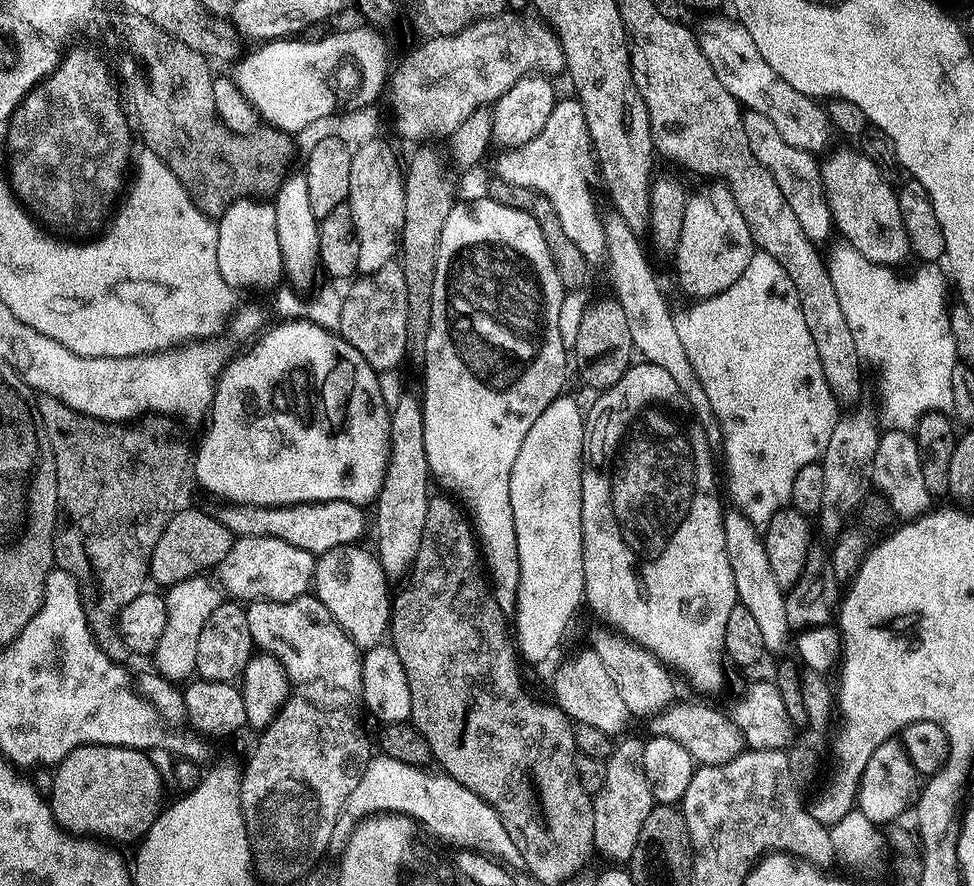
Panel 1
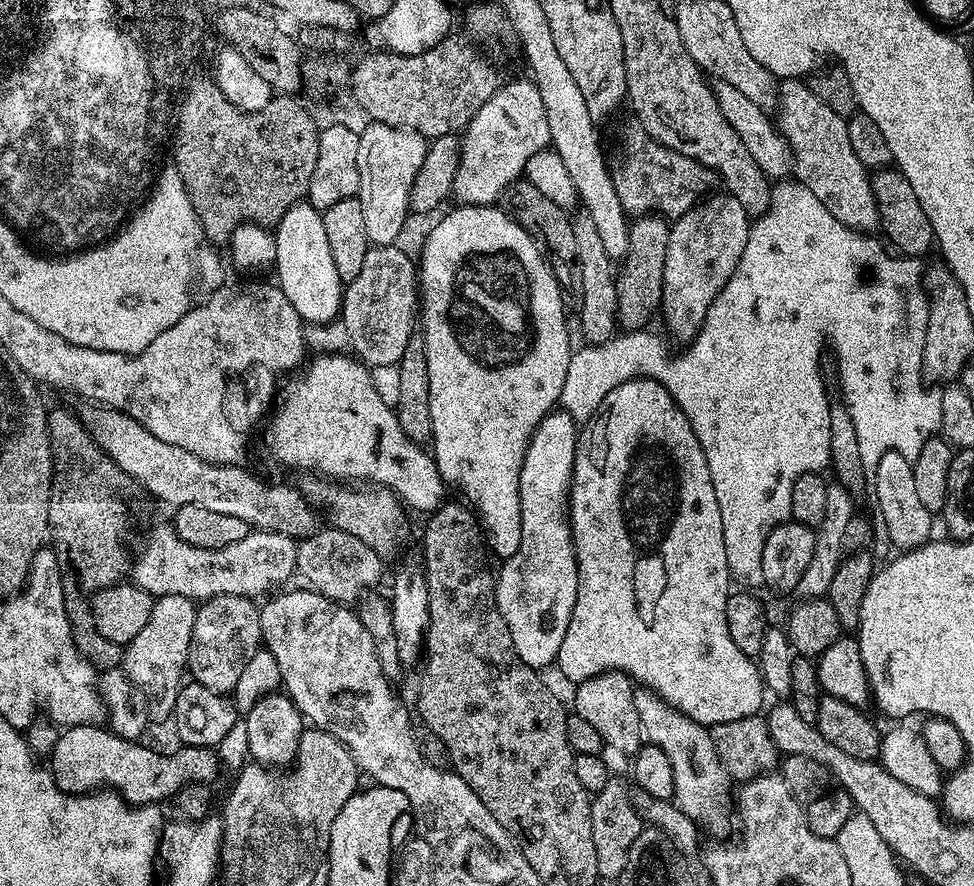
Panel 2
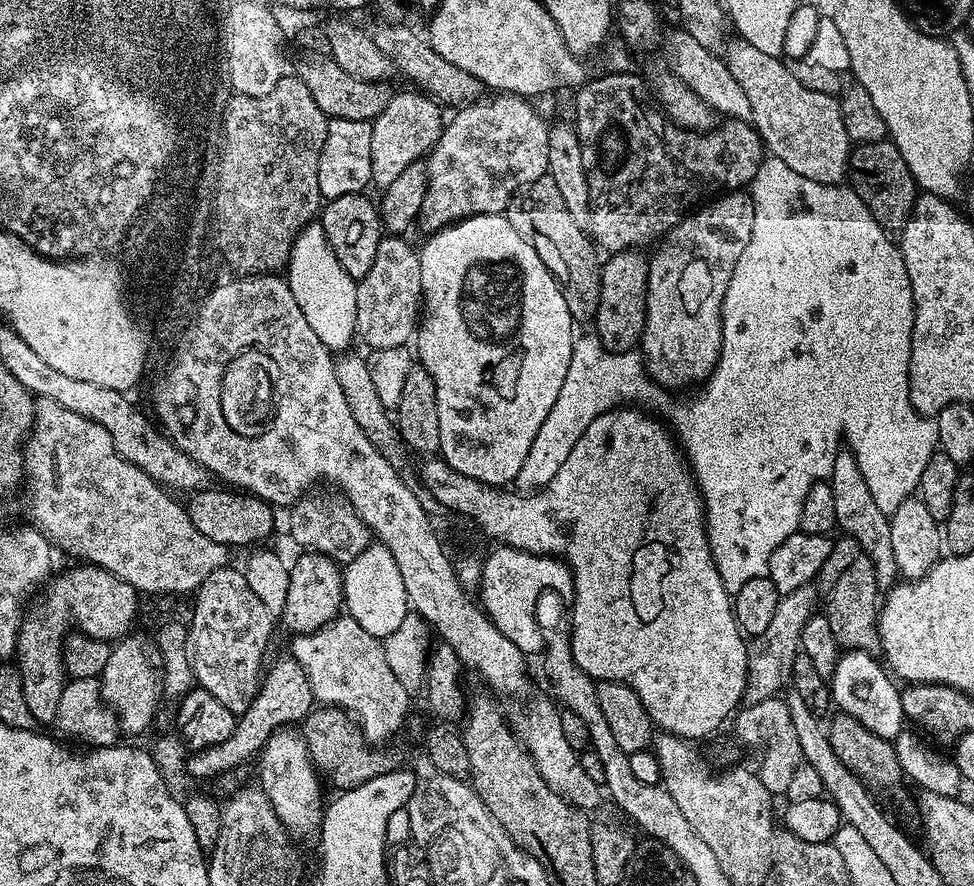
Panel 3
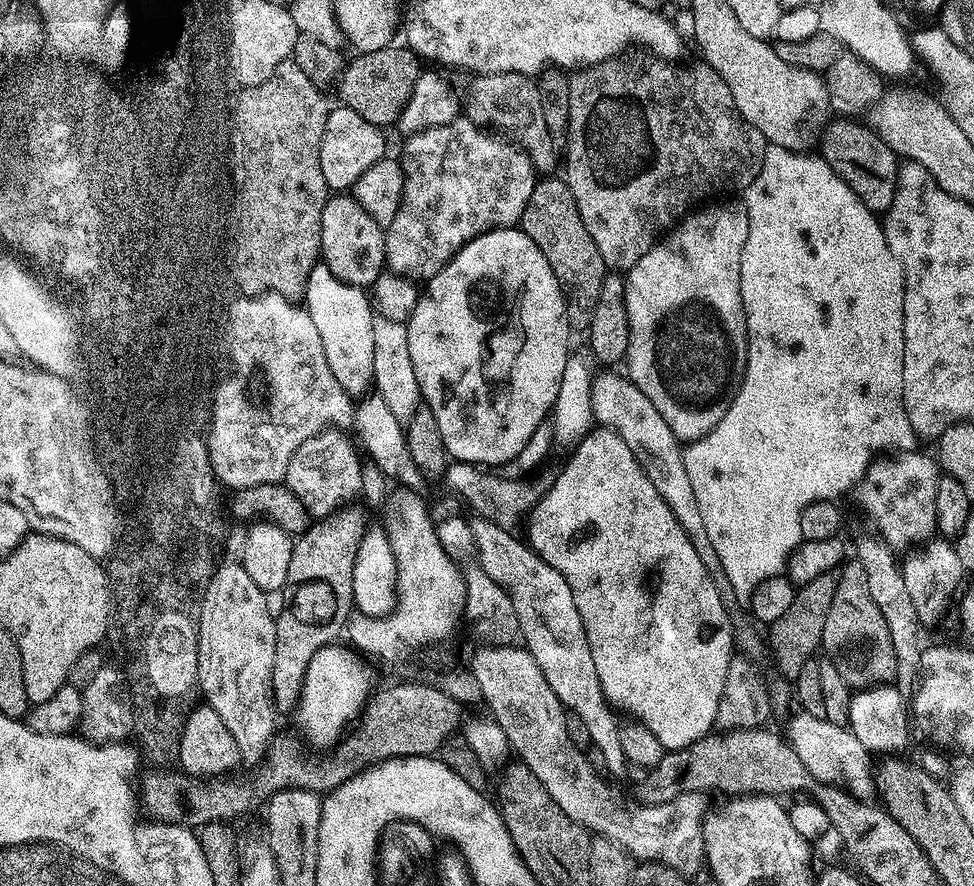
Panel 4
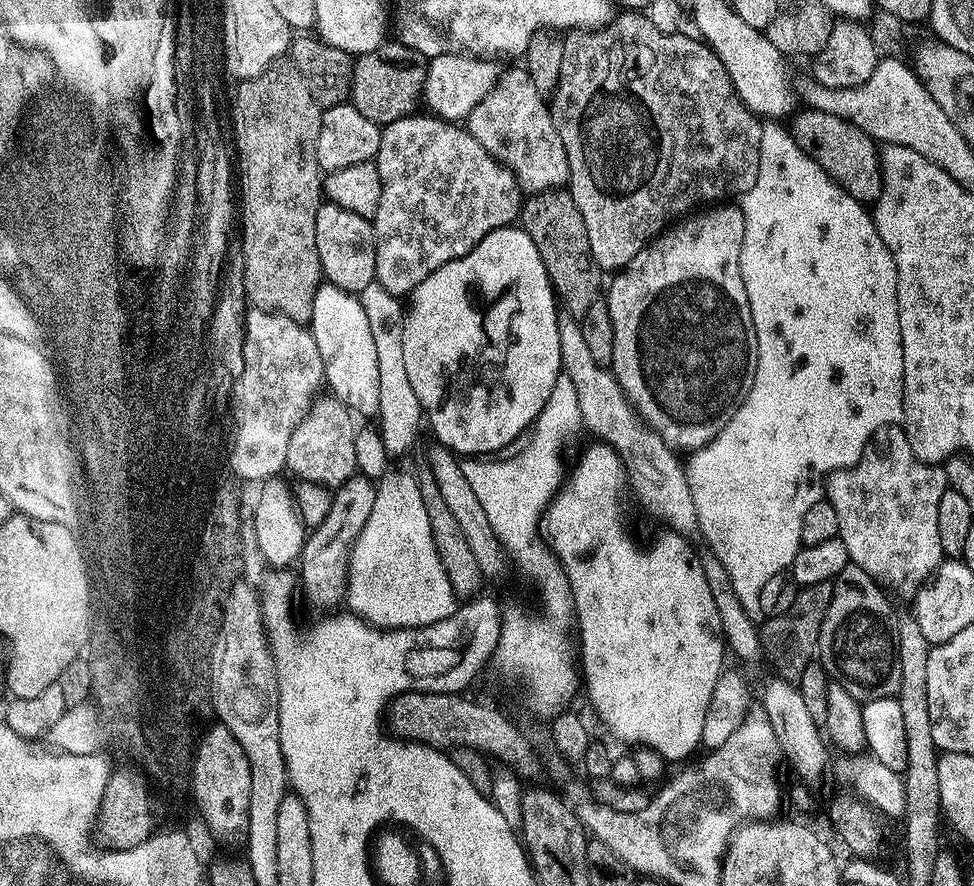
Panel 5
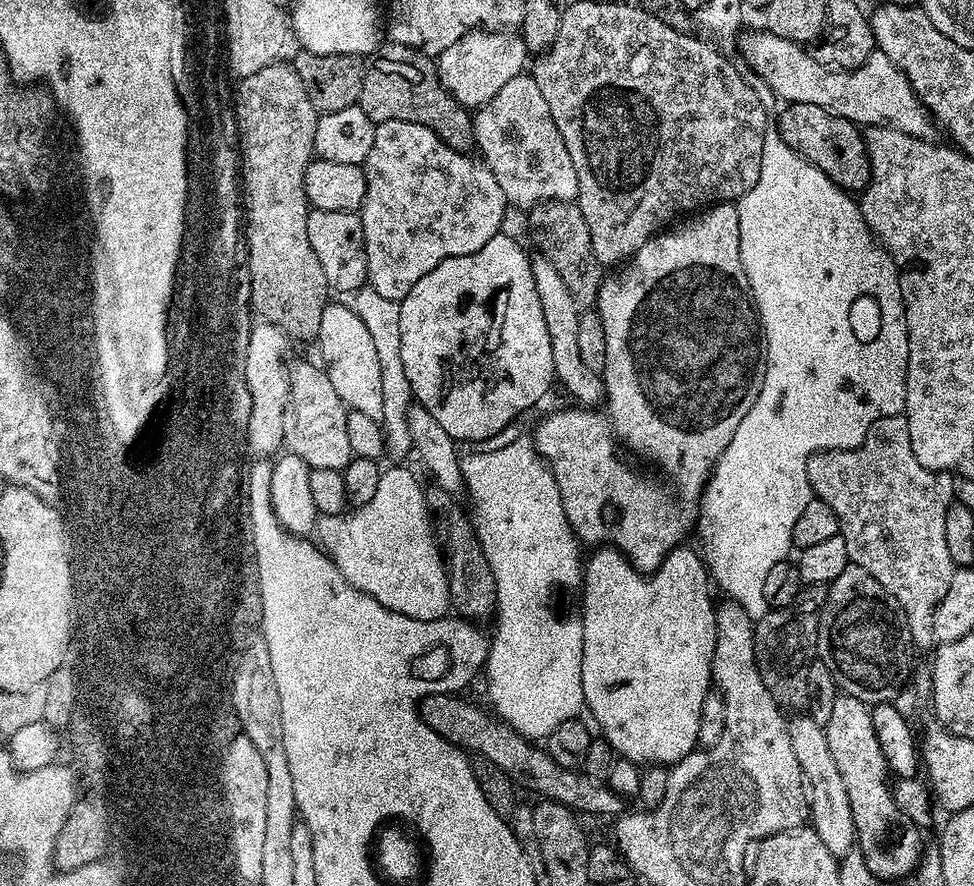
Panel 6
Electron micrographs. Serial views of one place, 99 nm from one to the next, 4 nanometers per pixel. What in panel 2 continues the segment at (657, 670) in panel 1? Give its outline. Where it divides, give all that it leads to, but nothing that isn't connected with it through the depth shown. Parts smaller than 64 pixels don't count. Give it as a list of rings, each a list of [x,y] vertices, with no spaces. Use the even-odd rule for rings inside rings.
[[[643,686],[636,688],[634,706],[638,709],[638,718],[644,731],[644,739],[658,746],[670,761],[674,770],[674,803],[697,825],[709,828],[722,838],[728,830],[728,812],[730,816],[730,777],[726,766],[719,758],[711,731],[705,725],[686,718],[674,706],[670,706],[657,692]]]

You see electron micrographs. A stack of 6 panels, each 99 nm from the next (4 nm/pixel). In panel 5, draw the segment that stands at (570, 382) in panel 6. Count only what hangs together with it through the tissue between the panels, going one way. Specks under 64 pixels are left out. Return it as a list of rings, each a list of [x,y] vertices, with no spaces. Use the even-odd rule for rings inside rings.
[[[561,318],[558,322],[558,342],[560,343],[560,363],[562,365],[563,375],[569,376],[574,381],[575,389],[578,390],[578,406],[582,409],[582,418],[584,419],[584,428],[587,431],[592,431],[597,441],[609,444],[616,452],[620,453],[620,459],[624,461],[624,471],[628,473],[628,479],[630,481],[631,491],[636,491],[636,496],[657,516],[658,519],[664,523],[664,526],[667,526],[671,531],[677,532],[683,540],[689,542],[696,542],[701,539],[700,527],[698,526],[698,510],[694,510],[694,497],[690,494],[690,482],[686,478],[684,473],[685,465],[682,463],[682,460],[679,460],[677,453],[674,451],[672,445],[665,442],[660,433],[656,432],[651,428],[647,421],[640,416],[640,413],[632,407],[630,401],[628,401],[628,396],[622,390],[622,386],[618,381],[616,381],[615,376],[612,375],[611,371],[605,365],[594,362],[593,356],[590,354],[590,349],[586,347],[586,338],[582,338],[582,330],[580,329],[580,320],[576,318]]]

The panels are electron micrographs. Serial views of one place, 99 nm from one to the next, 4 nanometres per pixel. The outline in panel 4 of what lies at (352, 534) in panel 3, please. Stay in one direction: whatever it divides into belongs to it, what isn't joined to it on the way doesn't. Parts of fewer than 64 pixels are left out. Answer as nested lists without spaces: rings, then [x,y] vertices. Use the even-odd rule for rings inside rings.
[[[323,432],[307,440],[296,451],[288,467],[286,487],[296,496],[309,517],[331,517],[339,513],[336,511],[343,504],[348,504],[361,495],[365,473],[360,470],[355,452],[339,436],[341,435],[336,432]]]

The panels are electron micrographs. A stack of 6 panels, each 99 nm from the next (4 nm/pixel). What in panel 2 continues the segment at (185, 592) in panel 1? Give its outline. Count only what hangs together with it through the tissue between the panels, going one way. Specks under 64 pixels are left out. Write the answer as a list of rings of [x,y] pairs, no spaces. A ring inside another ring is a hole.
[[[181,595],[157,597],[149,621],[141,633],[125,645],[121,668],[132,684],[151,698],[150,716],[155,723],[169,719],[175,711],[177,694],[183,685],[183,676],[186,676],[196,610],[197,605]]]

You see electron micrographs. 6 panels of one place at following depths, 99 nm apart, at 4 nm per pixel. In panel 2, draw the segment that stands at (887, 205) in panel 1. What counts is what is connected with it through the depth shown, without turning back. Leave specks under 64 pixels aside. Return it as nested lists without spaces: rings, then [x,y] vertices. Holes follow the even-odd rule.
[[[784,78],[778,84],[774,123],[792,151],[792,172],[795,179],[805,184],[810,194],[814,194],[814,198],[818,198],[818,202],[822,202],[822,206],[826,206],[826,210],[830,210],[830,214],[834,214],[834,218],[838,218],[847,228],[854,228],[865,234],[871,233],[871,228],[875,229],[879,225],[880,215],[869,169],[862,162],[858,162],[858,154],[854,154],[850,146],[847,119],[834,114],[834,110],[830,110],[830,106],[826,106],[826,102],[822,102],[822,98],[818,98],[818,94],[814,94],[814,90],[810,90],[803,79]]]

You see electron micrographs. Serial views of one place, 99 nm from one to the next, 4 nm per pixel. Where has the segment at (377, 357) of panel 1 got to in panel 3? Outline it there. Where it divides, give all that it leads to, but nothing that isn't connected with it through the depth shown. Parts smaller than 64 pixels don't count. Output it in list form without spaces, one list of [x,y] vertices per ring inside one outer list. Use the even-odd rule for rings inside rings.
[[[390,234],[381,237],[374,263],[364,279],[357,281],[355,292],[355,324],[357,337],[370,350],[405,347],[415,335],[423,303],[421,290],[421,260],[417,249],[412,248],[405,237]]]

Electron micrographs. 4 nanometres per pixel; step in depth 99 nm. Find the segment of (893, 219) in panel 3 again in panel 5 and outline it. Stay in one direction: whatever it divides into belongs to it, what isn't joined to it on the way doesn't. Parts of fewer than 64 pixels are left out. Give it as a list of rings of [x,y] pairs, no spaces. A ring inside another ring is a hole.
[[[811,106],[806,110],[800,117],[797,115],[796,122],[790,126],[792,136],[800,149],[810,154],[810,158],[814,158],[814,162],[818,162],[818,166],[822,166],[828,177],[838,186],[842,186],[842,190],[846,190],[850,198],[865,206],[875,205],[878,197],[884,192],[877,141],[858,130],[858,126],[848,120],[838,118],[834,114],[826,114]]]

